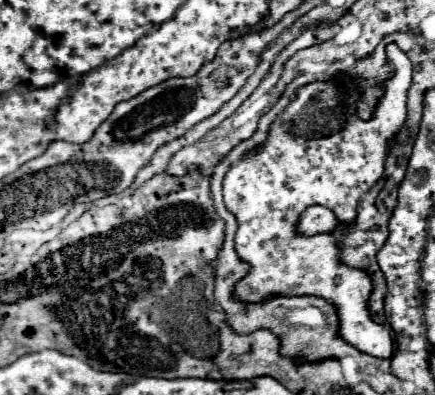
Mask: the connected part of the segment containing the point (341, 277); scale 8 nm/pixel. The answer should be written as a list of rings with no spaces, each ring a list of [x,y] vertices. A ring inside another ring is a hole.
[[[396,43],[386,45],[386,61],[392,67],[392,75],[382,83],[384,95],[374,107],[372,119],[364,121],[356,115],[356,103],[360,99],[358,83],[352,75],[336,73],[330,81],[314,81],[296,91],[296,99],[288,103],[288,107],[270,123],[266,143],[254,147],[248,155],[236,161],[224,181],[222,195],[226,209],[236,217],[238,231],[234,237],[236,255],[250,265],[250,271],[244,275],[244,281],[262,295],[262,299],[270,297],[298,297],[298,295],[314,295],[322,297],[336,307],[338,313],[338,335],[356,347],[362,353],[372,357],[392,357],[392,339],[386,325],[372,321],[368,299],[372,293],[372,279],[364,269],[352,269],[340,261],[340,241],[346,233],[346,227],[356,221],[356,207],[360,195],[366,193],[382,175],[384,161],[392,145],[394,137],[400,133],[406,121],[406,91],[412,83],[412,63],[400,51]],[[310,205],[324,205],[334,211],[338,219],[338,227],[332,233],[317,234],[306,237],[298,231],[298,219],[302,211]]]

